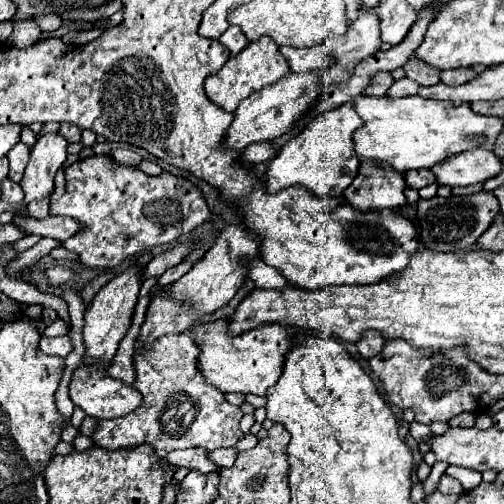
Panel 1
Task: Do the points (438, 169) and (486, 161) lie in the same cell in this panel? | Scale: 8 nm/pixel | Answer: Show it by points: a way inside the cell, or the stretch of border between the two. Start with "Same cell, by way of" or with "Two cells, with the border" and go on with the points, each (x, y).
Same cell, by way of (453, 176)

